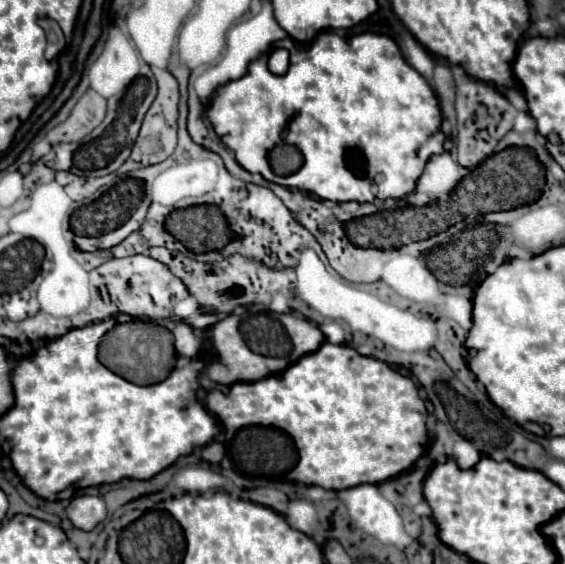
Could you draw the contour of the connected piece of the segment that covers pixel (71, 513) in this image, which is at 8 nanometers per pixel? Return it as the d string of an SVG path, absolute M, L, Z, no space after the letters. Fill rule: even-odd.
M77 496L71 500L65 512L73 526L85 532L93 530L107 516L107 508L101 496Z

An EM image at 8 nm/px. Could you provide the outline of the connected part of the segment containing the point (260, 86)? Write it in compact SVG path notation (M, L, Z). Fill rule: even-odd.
M321 32L313 42L297 42L293 38L285 38L285 40L279 40L277 46L281 48L287 48L291 58L289 58L289 70L287 74L283 76L277 76L277 74L271 74L267 70L267 56L261 56L257 58L255 62L249 64L249 70L243 78L239 80L231 80L223 86L219 86L213 94L211 94L211 100L205 108L205 116L209 118L215 134L221 138L221 142L235 154L235 160L247 170L247 172L253 172L253 174L261 174L265 180L269 182L277 182L277 184L283 184L283 186L291 186L291 188L299 188L299 190L307 190L307 192L313 192L317 194L319 198L323 200L331 200L331 202L349 202L349 200L355 200L355 202L373 202L375 198L403 198L405 194L413 192L415 188L415 182L417 178L421 176L423 172L423 166L427 162L429 156L433 154L441 154L443 152L443 134L441 134L441 110L439 110L439 102L437 102L437 96L435 92L431 90L431 86L425 82L425 78L413 70L405 58L401 56L401 50L399 46L389 38L389 36L383 36L383 34L373 34L373 32L363 32L363 34L357 34L353 38L341 38L339 34L335 32ZM277 142L285 142L285 144L293 144L301 150L303 154L303 166L301 170L297 170L295 174L291 176L275 176L269 168L269 162L267 162L267 152L277 144Z

